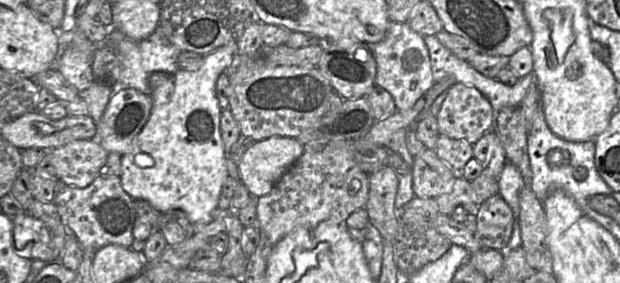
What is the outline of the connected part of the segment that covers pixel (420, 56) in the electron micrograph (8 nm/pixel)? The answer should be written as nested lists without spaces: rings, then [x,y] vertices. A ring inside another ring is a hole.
[[[390,21],[383,40],[368,44],[377,64],[376,85],[386,89],[394,98],[398,111],[406,111],[434,85],[428,48],[424,37],[407,22]]]

